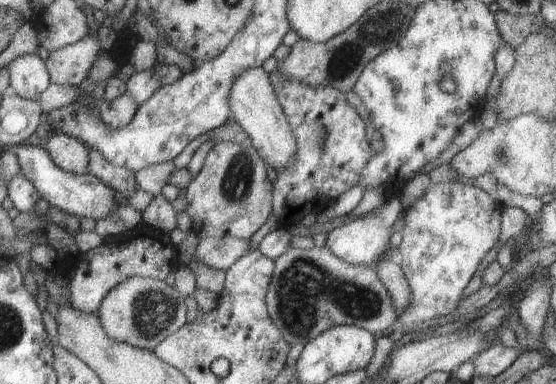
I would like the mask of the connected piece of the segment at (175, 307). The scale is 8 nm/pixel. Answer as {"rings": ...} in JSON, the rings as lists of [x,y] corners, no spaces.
{"rings":[[[132,276],[116,284],[101,299],[98,319],[106,335],[118,343],[152,351],[186,321],[184,296],[172,285],[148,277]]]}

